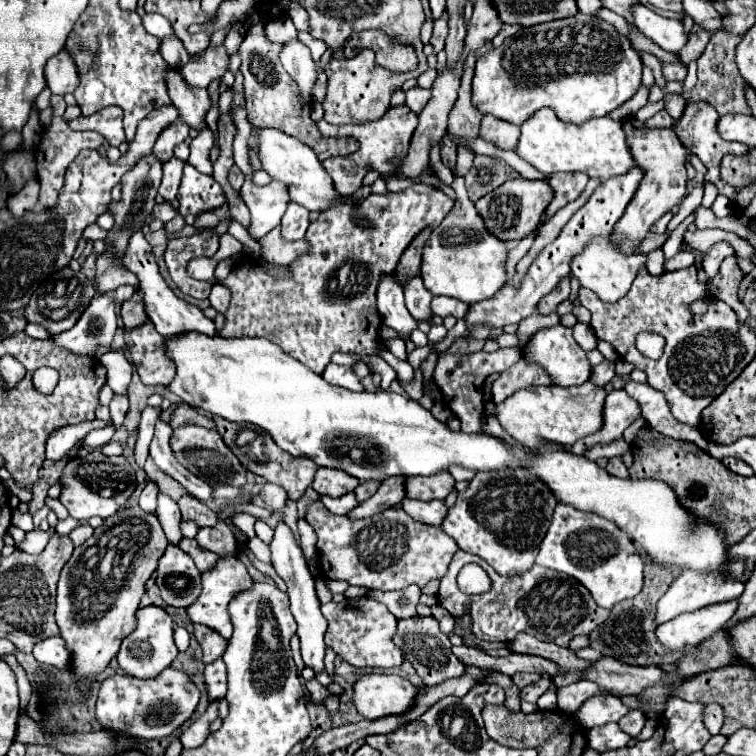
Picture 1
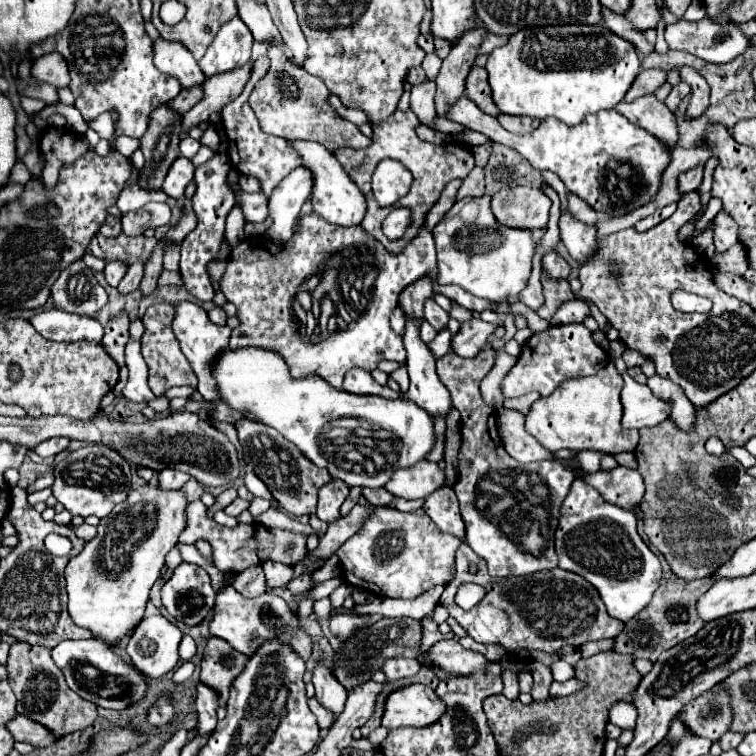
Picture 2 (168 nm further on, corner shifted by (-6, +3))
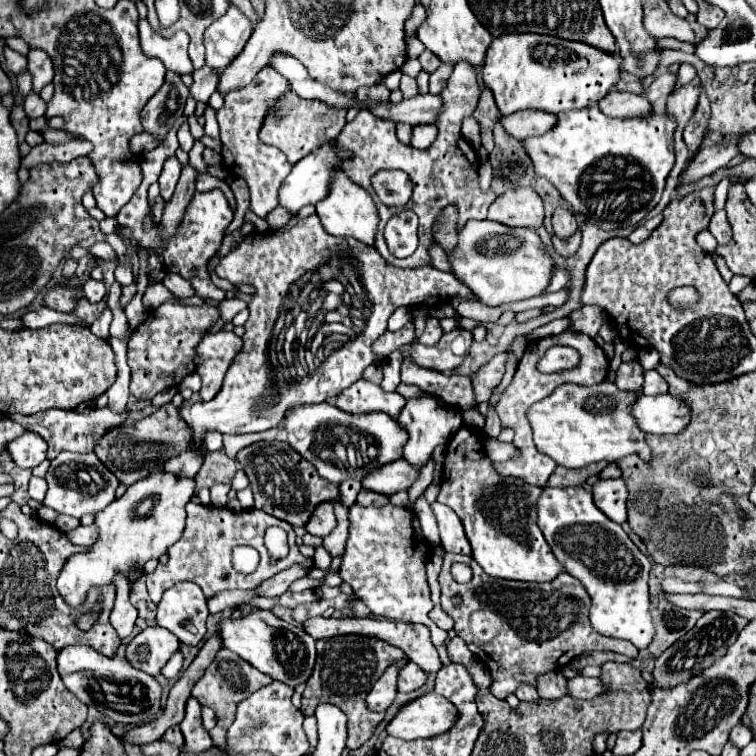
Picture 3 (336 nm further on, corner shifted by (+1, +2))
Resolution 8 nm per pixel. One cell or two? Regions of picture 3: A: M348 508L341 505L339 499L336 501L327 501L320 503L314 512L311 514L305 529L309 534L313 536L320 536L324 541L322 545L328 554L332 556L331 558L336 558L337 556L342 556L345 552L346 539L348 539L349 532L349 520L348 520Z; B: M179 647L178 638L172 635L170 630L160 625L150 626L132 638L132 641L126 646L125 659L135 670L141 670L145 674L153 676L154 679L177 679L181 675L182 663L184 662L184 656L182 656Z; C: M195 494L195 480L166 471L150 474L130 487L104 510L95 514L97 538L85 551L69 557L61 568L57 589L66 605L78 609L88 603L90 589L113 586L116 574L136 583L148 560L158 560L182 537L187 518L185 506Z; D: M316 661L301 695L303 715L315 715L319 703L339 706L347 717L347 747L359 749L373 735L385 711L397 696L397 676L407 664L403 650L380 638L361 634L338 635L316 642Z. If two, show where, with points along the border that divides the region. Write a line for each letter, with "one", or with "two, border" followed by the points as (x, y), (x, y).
A: two, border (334, 501), (336, 525), (324, 538)
B: two, border (178, 648), (161, 668), (160, 674), (162, 677)
C: one
D: two, border (403, 658), (392, 663), (375, 680), (364, 696), (364, 701), (369, 709), (384, 713)

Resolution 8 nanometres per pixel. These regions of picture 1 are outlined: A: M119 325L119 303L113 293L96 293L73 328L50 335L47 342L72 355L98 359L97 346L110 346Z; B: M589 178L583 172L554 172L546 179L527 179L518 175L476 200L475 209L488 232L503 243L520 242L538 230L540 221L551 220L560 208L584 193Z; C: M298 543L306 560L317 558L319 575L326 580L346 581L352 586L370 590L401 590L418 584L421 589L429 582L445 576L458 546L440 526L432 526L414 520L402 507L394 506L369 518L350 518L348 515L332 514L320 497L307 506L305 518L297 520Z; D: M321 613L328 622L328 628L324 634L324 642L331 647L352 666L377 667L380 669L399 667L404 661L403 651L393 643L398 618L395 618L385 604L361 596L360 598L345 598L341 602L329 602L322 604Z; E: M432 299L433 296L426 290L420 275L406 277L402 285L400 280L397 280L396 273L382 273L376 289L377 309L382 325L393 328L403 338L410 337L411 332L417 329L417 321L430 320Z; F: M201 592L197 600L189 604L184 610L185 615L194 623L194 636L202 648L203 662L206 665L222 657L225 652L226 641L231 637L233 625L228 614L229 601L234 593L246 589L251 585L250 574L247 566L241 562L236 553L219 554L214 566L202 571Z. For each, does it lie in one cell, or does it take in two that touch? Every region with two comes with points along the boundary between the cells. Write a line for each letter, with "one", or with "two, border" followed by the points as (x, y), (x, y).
A: one
B: two, border (546, 179), (553, 191), (553, 197), (543, 212), (543, 218)
C: two, border (305, 518), (315, 533), (316, 557)
D: one
E: two, border (402, 285), (404, 306), (416, 321)
F: two, border (194, 623), (208, 625), (226, 640)

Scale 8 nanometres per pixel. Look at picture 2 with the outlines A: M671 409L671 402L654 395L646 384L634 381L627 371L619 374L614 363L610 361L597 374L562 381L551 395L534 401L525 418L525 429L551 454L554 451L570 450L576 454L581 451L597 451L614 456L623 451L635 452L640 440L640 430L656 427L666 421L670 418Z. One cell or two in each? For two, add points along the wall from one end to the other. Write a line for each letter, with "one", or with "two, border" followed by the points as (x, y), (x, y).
A: two, border (622, 374), (623, 384), (619, 394), (622, 406), (621, 424), (629, 429), (639, 430)

